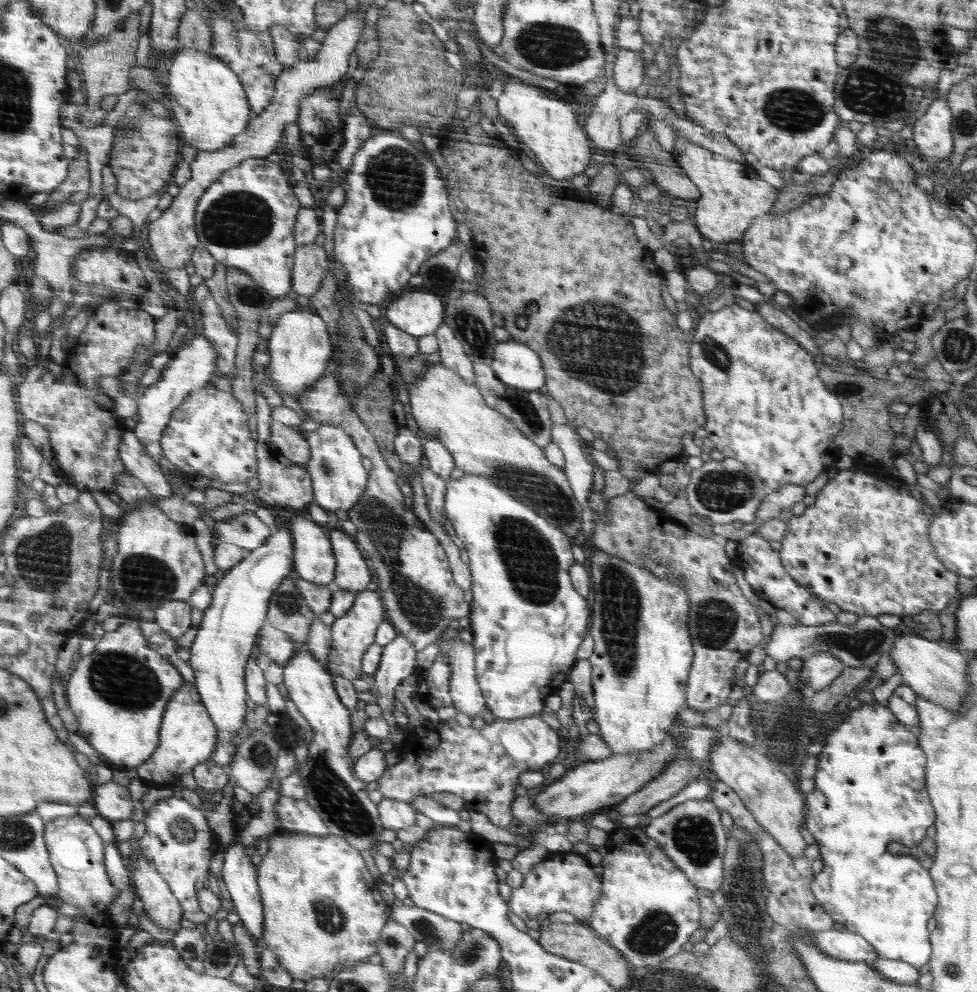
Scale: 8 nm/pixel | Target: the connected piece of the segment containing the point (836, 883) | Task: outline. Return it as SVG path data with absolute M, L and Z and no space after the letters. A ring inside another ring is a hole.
M876 701L872 705L870 705L870 703L862 703L858 706L858 708L855 708L851 710L849 713L845 714L844 721L840 723L833 731L831 731L830 734L826 735L826 744L824 744L822 753L816 757L819 761L817 764L816 773L814 777L814 789L807 794L807 823L804 825L804 828L808 830L808 832L810 832L810 834L815 838L815 842L818 843L818 848L820 849L820 856L822 856L823 860L822 870L818 872L818 874L814 875L811 879L811 888L814 892L814 895L816 896L816 899L818 899L820 905L823 905L823 908L826 909L826 912L830 913L830 915L834 917L836 924L842 924L844 928L847 928L852 932L858 933L860 936L862 936L862 938L864 938L868 943L870 943L870 945L873 946L874 951L878 953L878 957L884 959L903 961L908 964L912 964L912 966L925 969L926 962L928 962L928 958L931 958L930 942L928 942L928 930L926 930L928 926L926 926L926 924L928 924L928 920L932 918L932 914L935 914L935 907L938 905L938 890L935 888L935 883L932 880L930 870L924 868L918 862L918 860L916 860L915 856L908 854L892 854L892 852L888 851L888 844L890 844L890 842L900 842L900 844L904 844L904 846L908 846L910 848L915 847L924 837L927 836L926 829L930 828L930 826L935 825L935 807L931 803L925 785L926 755L924 754L924 752L922 752L922 749L918 745L917 734L911 732L911 730L909 730L905 725L903 725L895 716L895 713L893 713L891 709L889 709L887 706L881 705L878 701Z

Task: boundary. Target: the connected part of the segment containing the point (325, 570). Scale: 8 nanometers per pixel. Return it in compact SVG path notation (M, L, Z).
M300 516L290 518L287 524L295 540L296 574L308 582L332 587L338 567L332 549L332 530Z

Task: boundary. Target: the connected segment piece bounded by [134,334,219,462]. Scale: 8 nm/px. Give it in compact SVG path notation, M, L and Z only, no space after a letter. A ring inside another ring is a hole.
M205 334L193 335L192 343L186 347L181 346L174 353L162 372L162 378L145 389L144 396L139 398L140 420L134 431L154 461L159 462L164 458L163 438L176 410L183 406L192 392L214 383L218 377L218 370L219 351L214 341Z

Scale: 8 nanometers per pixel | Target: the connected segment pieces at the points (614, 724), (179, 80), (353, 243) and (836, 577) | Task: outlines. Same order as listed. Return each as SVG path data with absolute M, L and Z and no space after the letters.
M602 550L592 552L587 560L591 574L592 624L589 632L593 653L587 658L592 665L591 686L594 697L594 720L600 736L614 755L642 753L660 747L666 728L674 722L678 706L686 704L688 670L693 663L693 646L687 629L687 588L679 580L664 580L640 564L630 564L623 557Z
M180 48L168 75L172 114L184 132L185 141L199 151L228 148L248 131L248 94L239 73L218 57L197 49Z
M382 129L360 147L342 187L346 201L336 210L334 256L345 268L349 293L360 302L380 305L382 300L404 288L424 262L450 247L456 238L456 222L448 208L446 184L436 166L394 130Z
M853 468L845 469L830 479L815 497L816 501L806 508L804 514L799 516L786 514L783 517L786 523L786 531L779 553L787 573L804 588L815 593L815 596L818 596L823 602L834 603L842 611L853 613L858 617L872 616L877 618L881 614L900 617L914 615L921 613L923 610L932 610L936 613L946 609L951 601L955 599L958 594L959 573L948 569L940 561L938 553L935 552L930 536L931 524L935 522L935 516L932 515L932 510L928 508L928 500L921 500L920 494L908 485L908 480L903 480L900 476L894 476L890 472L866 474L866 472L855 471Z

